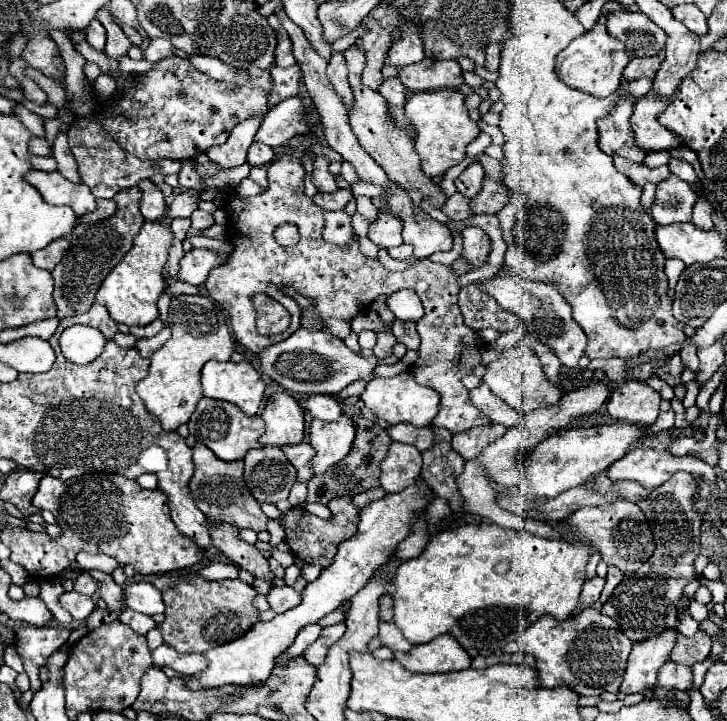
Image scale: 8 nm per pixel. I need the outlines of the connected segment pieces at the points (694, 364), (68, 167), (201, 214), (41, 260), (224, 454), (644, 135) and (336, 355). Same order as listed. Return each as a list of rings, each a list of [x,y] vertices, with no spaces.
[[[690,344],[690,346],[686,346],[682,352],[680,352],[680,356],[682,356],[682,362],[686,364],[686,368],[690,368],[690,370],[694,370],[696,372],[699,368],[699,359],[697,356],[697,349]]]
[[[58,132],[54,146],[52,146],[52,152],[54,152],[54,158],[58,162],[58,172],[62,172],[62,176],[66,176],[70,182],[80,182],[74,156],[68,150],[68,132]]]
[[[200,208],[192,212],[190,220],[192,220],[192,228],[200,228],[200,230],[206,230],[206,228],[210,228],[214,224],[212,214],[206,212],[206,210],[200,210]]]
[[[60,238],[60,240],[54,240],[50,246],[38,250],[32,254],[32,260],[34,260],[34,266],[38,268],[46,268],[46,270],[52,270],[64,256],[64,252],[68,250],[68,240],[66,238]]]
[[[202,398],[198,402],[192,418],[188,420],[188,428],[190,428],[190,434],[196,436],[196,442],[208,446],[220,460],[240,460],[246,456],[248,450],[262,446],[258,442],[258,438],[264,432],[264,422],[260,416],[244,414],[238,406],[234,406],[230,402]]]
[[[648,92],[646,96],[638,98],[634,102],[634,114],[630,118],[630,126],[634,132],[634,140],[644,150],[670,150],[674,146],[680,146],[680,138],[666,130],[662,124],[658,124],[658,114],[664,112],[668,106],[666,96],[658,96],[654,92]]]
[[[298,328],[290,338],[268,346],[260,354],[262,372],[266,372],[274,382],[294,394],[328,394],[336,396],[342,388],[350,386],[356,380],[368,380],[374,372],[378,358],[364,358],[352,352],[340,338],[322,330],[304,330]]]

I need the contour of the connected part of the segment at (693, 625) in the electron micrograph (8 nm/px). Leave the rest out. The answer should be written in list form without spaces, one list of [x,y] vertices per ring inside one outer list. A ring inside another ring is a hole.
[[[686,609],[679,615],[677,627],[684,636],[692,637],[698,632],[699,623],[690,616],[689,611]]]

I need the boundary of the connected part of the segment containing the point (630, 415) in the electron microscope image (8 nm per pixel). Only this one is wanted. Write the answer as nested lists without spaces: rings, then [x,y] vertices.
[[[626,380],[610,396],[606,410],[614,420],[628,420],[650,426],[660,414],[662,396],[640,380]]]

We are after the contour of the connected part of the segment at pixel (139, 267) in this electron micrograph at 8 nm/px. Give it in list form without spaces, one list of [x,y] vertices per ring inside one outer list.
[[[144,222],[140,234],[134,238],[134,246],[130,248],[130,252],[106,276],[96,294],[96,302],[104,304],[116,322],[124,322],[128,326],[146,326],[158,318],[156,302],[166,290],[162,270],[172,248],[172,240],[174,234],[164,222]]]

